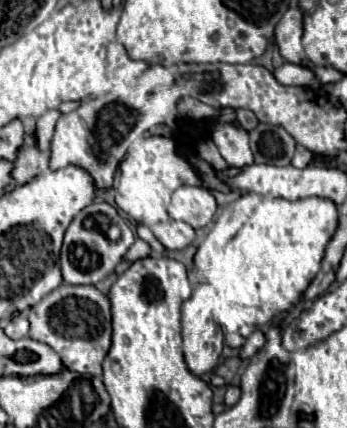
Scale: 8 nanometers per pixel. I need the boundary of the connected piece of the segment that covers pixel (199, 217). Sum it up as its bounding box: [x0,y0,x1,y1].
[169,186,217,228]

